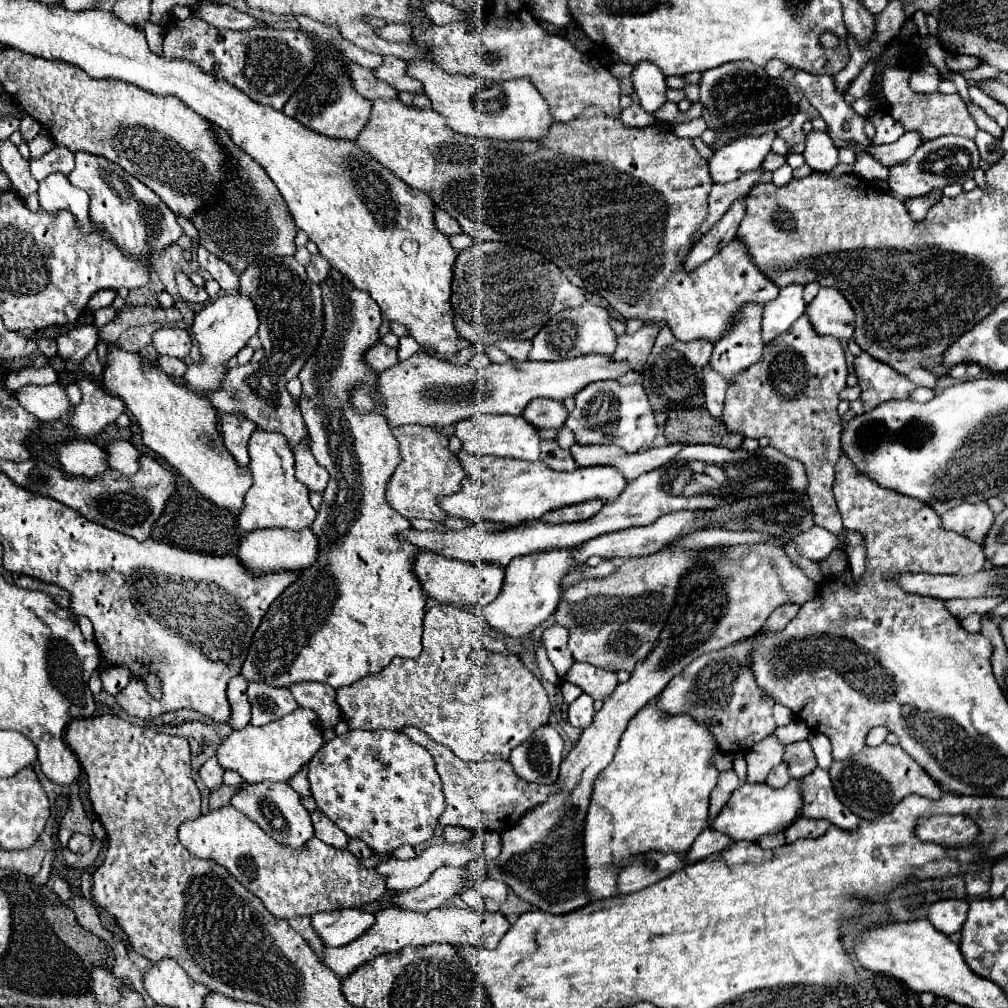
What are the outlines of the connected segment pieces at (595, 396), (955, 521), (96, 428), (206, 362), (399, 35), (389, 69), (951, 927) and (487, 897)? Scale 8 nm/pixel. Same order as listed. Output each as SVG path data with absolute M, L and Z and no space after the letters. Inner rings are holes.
M603 380L583 388L583 392L575 396L575 410L565 420L565 426L573 430L581 446L615 444L627 452L647 448L657 436L653 408L649 406L643 386L641 384L623 386L617 380Z
M977 502L977 504L961 504L961 506L951 508L949 512L941 516L941 524L953 532L959 532L983 544L991 530L993 518L995 516L989 510L987 502Z
M89 378L75 382L81 390L81 402L73 408L69 428L79 440L93 442L107 426L117 424L117 418L125 412L119 396L109 394L103 386Z
M237 292L237 294L227 294L227 296L219 296L215 302L211 302L209 306L205 306L199 314L195 314L195 322L193 322L193 334L195 340L199 342L201 348L201 356L203 362L201 364L191 364L183 376L183 380L195 390L195 392L203 392L207 394L209 390L217 390L219 388L219 380L225 374L223 364L235 356L251 336L257 334L259 328L259 314L255 308L255 302L251 296Z
M383 26L383 28L379 28L379 36L383 36L385 40L403 40L403 42L417 46L417 42L411 36L411 30L403 28L403 26Z
M387 56L383 66L375 70L375 76L387 84L391 84L393 88L401 90L401 92L411 92L411 94L421 94L423 92L423 84L411 76L407 76L407 62L395 56Z
M939 900L929 906L927 920L943 934L953 934L959 932L965 918L967 918L967 908L969 904L965 900Z
M487 878L481 884L477 884L475 890L483 898L489 912L497 912L501 908L501 904L507 900L507 886L499 880L489 880Z

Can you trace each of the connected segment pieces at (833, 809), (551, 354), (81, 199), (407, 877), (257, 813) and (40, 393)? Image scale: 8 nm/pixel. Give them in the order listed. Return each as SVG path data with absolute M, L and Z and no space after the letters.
M815 768L809 776L803 778L803 816L805 818L823 818L831 820L833 826L843 828L847 832L855 832L859 828L861 818L855 816L833 792L833 784L829 780L829 772Z
M583 302L577 308L567 308L551 318L539 334L533 338L533 348L529 360L563 360L563 358L577 358L585 354L607 354L611 356L617 348L617 336L611 328L611 314L609 310Z
M55 172L39 182L39 206L47 212L57 210L69 210L81 224L83 232L93 232L93 226L89 224L89 204L87 194L83 190L77 190L69 178L61 172Z
M435 844L427 846L421 854L411 860L387 860L377 866L379 874L385 876L387 888L391 890L411 890L425 884L431 874L443 866L465 866L479 854L475 848Z
M261 782L261 784L243 784L237 794L231 798L231 806L243 812L247 818L257 822L271 838L275 838L279 844L301 848L309 838L313 838L313 824L307 808L301 802L301 796L289 786L289 784L273 784L273 782Z
M59 382L51 386L23 386L17 390L17 402L41 422L59 420L71 406L65 388Z

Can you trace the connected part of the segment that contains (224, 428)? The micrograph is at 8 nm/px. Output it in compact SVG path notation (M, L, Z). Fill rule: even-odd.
M225 412L219 414L219 420L221 420L221 434L223 434L225 446L231 450L231 454L235 456L239 466L247 466L249 464L247 442L257 426L251 420L245 420L245 418L239 418L233 414L225 414Z

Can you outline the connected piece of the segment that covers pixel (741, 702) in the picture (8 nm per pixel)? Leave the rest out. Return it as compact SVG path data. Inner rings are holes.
M785 604L765 620L765 624L759 628L757 634L749 638L741 638L733 642L729 648L721 648L695 658L659 694L657 698L659 710L669 714L689 712L695 720L699 720L699 724L707 726L713 732L719 750L747 752L751 746L755 746L759 740L763 740L767 734L771 734L777 728L773 720L775 700L771 700L771 696L759 688L753 676L751 650L757 646L761 638L775 636L777 632L781 632L787 626L787 622L795 618L797 610L799 608L795 608L793 604Z

